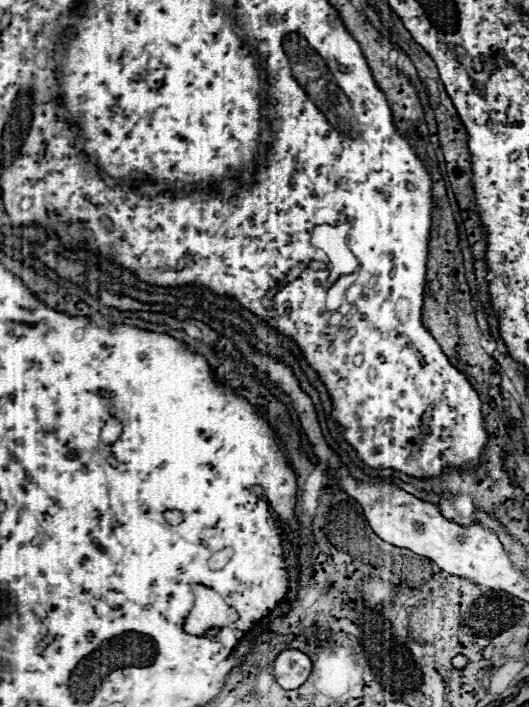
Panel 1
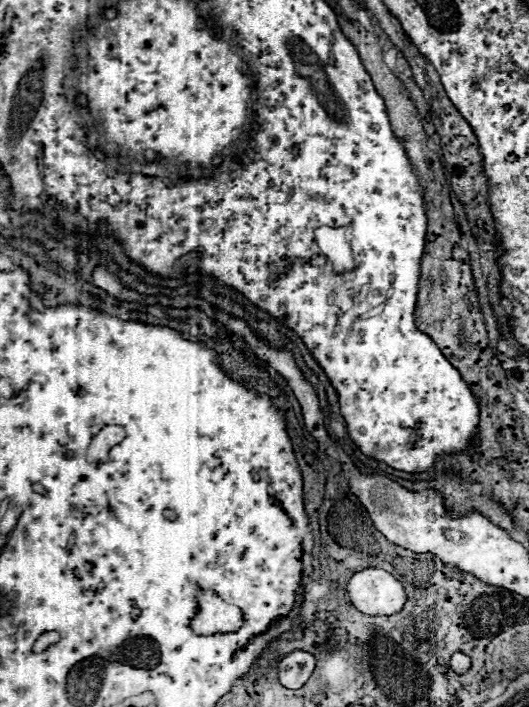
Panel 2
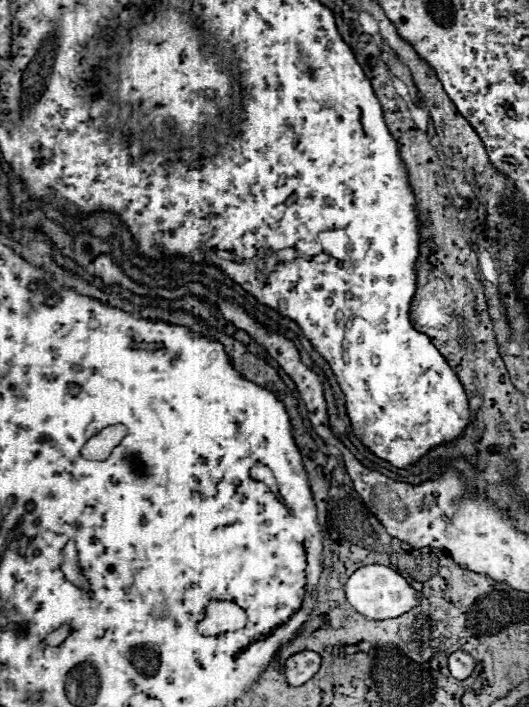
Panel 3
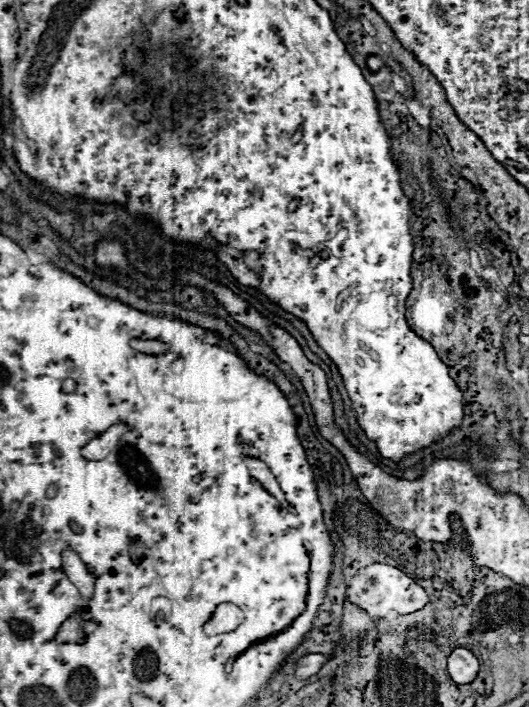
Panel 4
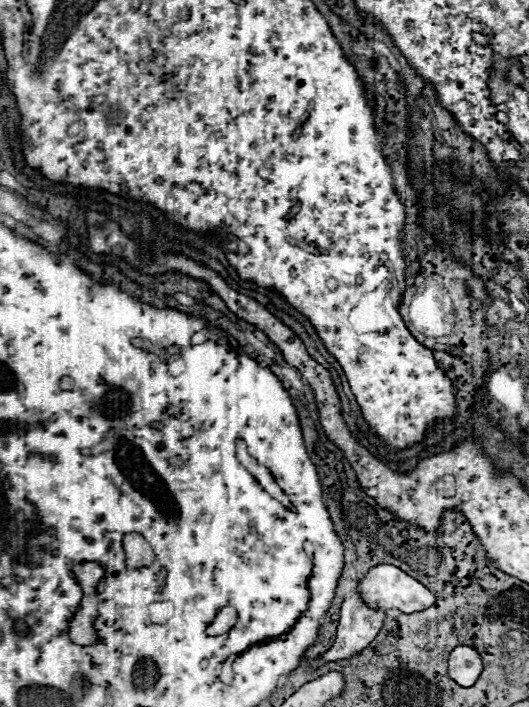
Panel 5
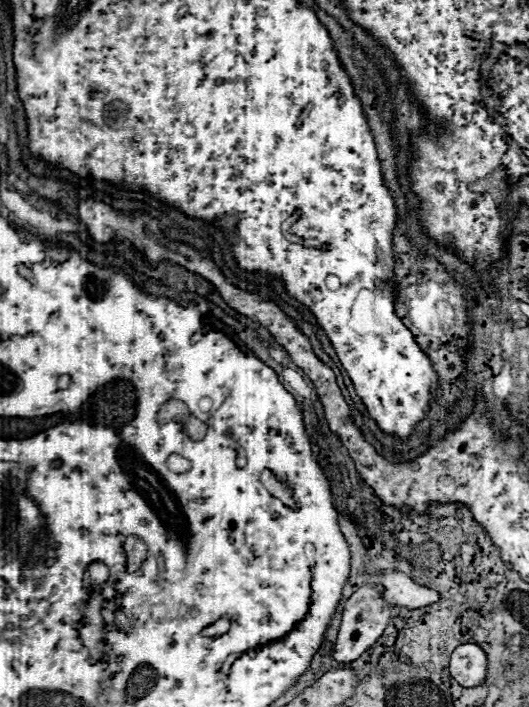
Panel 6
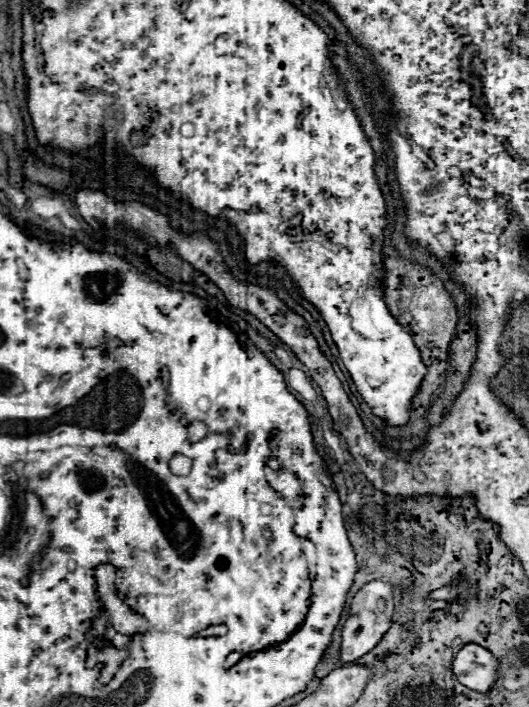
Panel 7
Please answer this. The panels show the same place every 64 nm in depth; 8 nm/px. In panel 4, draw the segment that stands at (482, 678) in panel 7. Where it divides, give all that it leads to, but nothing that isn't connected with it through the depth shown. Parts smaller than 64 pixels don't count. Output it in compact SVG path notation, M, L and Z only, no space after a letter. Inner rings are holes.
M456 648L448 656L448 674L458 684L472 682L476 678L476 674L478 674L478 668L480 668L478 658L466 648Z

